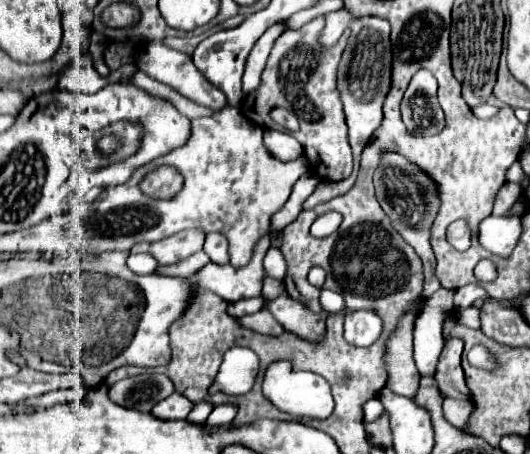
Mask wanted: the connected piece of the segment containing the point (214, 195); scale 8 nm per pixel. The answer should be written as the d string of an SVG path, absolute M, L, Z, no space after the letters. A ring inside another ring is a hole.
M239 107L193 119L189 143L163 157L163 163L183 175L183 189L173 199L149 199L141 193L139 183L159 167L159 161L139 167L127 183L103 189L81 223L83 239L77 243L81 253L129 251L143 241L155 243L183 229L201 229L205 235L223 233L231 245L231 265L245 267L257 241L269 231L273 213L283 207L295 181L309 171L309 161L303 155L289 163L275 159L263 145L263 127L249 121Z

